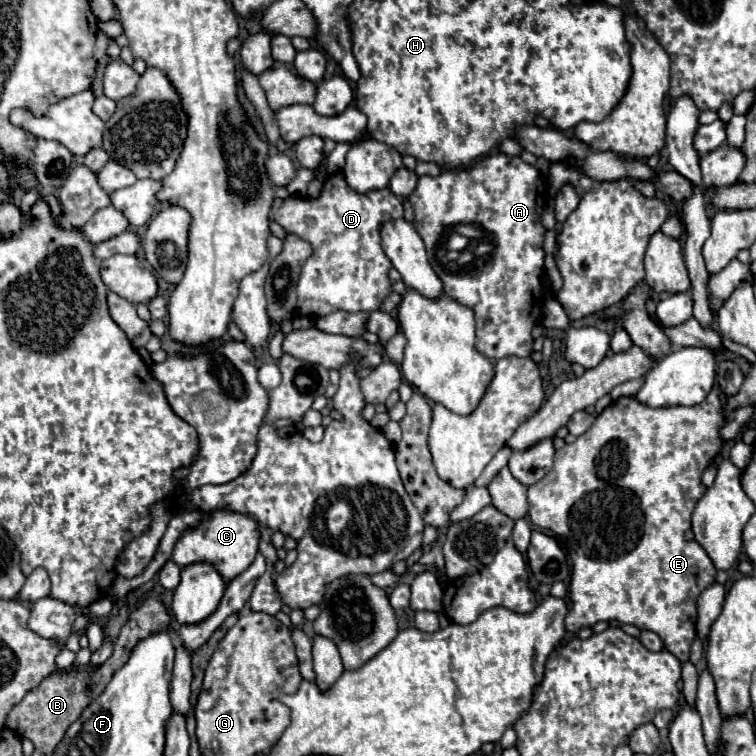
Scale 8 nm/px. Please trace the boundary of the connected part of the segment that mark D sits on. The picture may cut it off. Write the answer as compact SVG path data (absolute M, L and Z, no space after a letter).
M342 172L328 176L318 198L286 198L276 210L274 220L286 232L294 232L312 244L312 256L304 262L298 280L296 312L320 318L336 310L378 310L390 294L388 270L392 268L388 256L380 250L380 226L400 216L402 202L388 188L358 194L346 184Z

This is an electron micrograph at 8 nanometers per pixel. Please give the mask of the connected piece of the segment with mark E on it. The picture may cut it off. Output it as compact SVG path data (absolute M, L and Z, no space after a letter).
M718 386L696 406L648 408L632 396L618 398L598 414L588 432L556 450L552 470L536 486L528 488L532 524L570 540L572 552L568 554L574 570L570 580L572 608L566 616L570 632L608 620L634 624L640 630L656 632L664 648L680 662L688 660L698 622L696 600L714 582L716 568L698 542L684 540L684 532L690 528L694 504L706 490L700 476L722 448L718 438L722 424L722 392Z

